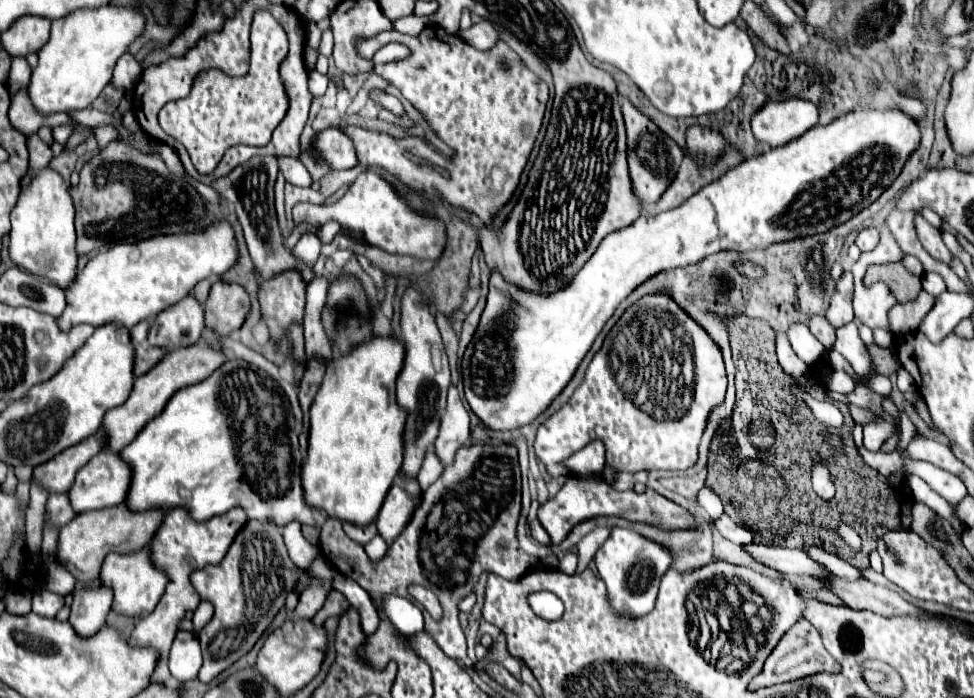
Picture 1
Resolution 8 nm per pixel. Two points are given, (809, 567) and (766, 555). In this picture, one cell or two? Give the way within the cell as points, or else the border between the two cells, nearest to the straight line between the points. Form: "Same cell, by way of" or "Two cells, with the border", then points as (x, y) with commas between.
Same cell, by way of (788, 557)

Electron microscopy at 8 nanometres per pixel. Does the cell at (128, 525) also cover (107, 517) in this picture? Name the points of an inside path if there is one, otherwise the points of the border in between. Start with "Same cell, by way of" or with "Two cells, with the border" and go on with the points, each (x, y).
Same cell, by way of (118, 522)

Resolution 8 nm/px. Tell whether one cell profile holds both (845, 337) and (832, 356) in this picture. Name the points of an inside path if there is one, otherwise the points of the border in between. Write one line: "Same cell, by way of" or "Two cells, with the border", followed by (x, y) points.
Two cells, with the border (831, 349), (842, 354), (842, 356), (844, 356), (844, 358), (846, 358), (846, 360), (850, 362), (850, 366), (852, 366), (854, 372), (860, 375)

